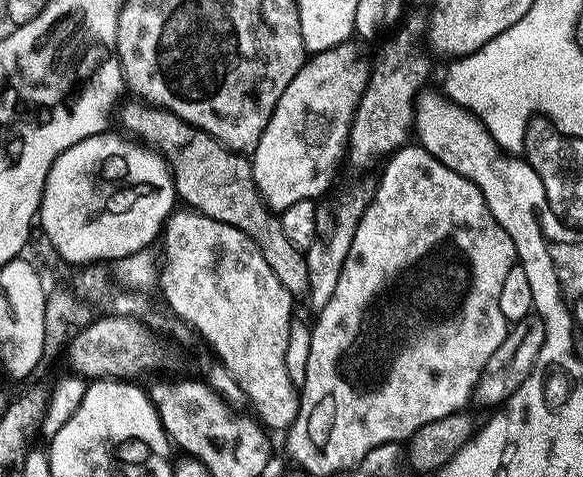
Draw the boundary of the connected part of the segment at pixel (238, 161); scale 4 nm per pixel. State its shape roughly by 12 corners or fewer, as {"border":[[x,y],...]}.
{"border":[[126,101],[124,129],[169,163],[178,199],[239,228],[289,294],[306,251],[265,205],[252,161],[162,106]]}

